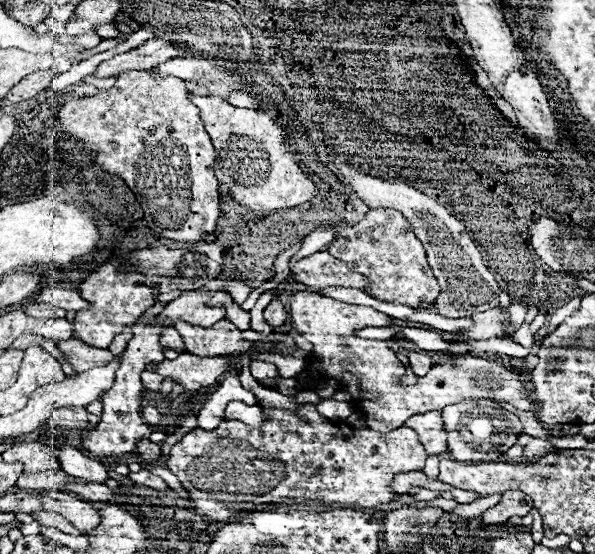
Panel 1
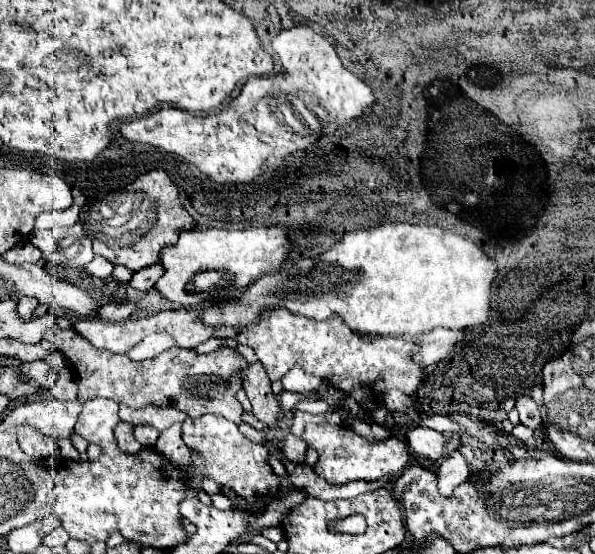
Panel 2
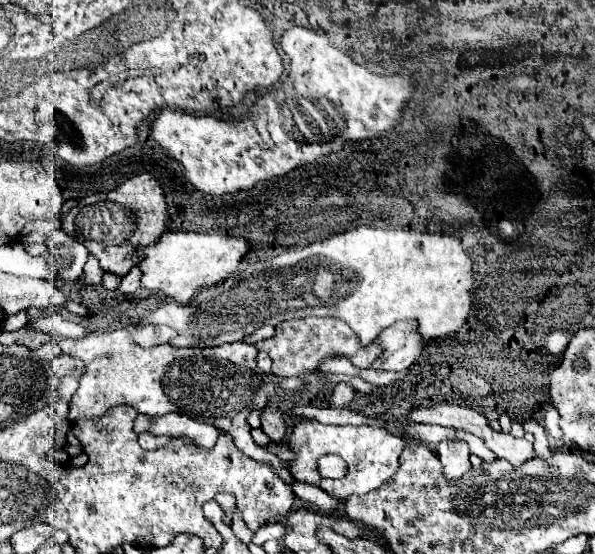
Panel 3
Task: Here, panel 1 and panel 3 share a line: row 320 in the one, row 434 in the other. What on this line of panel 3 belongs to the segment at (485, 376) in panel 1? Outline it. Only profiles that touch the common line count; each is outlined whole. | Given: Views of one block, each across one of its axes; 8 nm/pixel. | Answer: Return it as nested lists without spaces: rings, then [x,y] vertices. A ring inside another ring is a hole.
[[[298,420],[292,428],[292,434],[288,436],[288,444],[296,452],[296,458],[290,460],[292,476],[300,482],[322,488],[326,494],[336,496],[340,500],[346,500],[352,494],[356,496],[368,494],[376,490],[380,484],[384,484],[384,480],[388,480],[398,470],[398,456],[404,450],[404,440],[388,434],[386,430],[368,430],[368,428],[364,430],[354,426],[324,426],[312,420]],[[324,454],[340,456],[348,466],[348,474],[338,480],[322,478],[318,472],[318,458]]]

